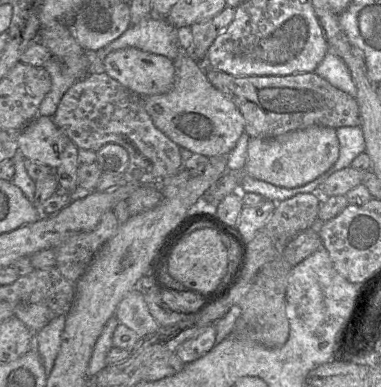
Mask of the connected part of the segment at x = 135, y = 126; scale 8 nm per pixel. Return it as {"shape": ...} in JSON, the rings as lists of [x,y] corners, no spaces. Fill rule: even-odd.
{"shape":[[[106,72],[89,74],[72,85],[58,105],[54,122],[79,149],[97,152],[107,143],[124,147],[129,154],[129,165],[123,173],[128,184],[153,184],[157,180],[174,175],[182,165],[180,146],[154,125],[145,109],[144,97],[123,86]]]}

